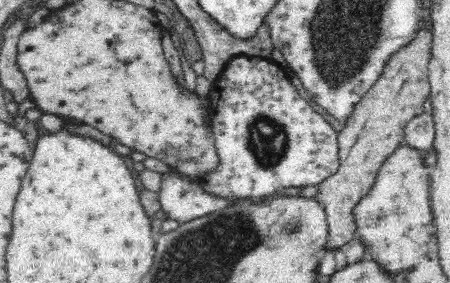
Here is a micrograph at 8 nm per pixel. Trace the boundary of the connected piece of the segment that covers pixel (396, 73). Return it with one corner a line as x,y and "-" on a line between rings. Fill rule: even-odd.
423,29
418,31
411,47
405,47
401,53
393,55
368,93
357,103
351,119
337,133
337,171
318,185
312,197
312,202
324,211
328,229
320,255
343,250
357,237
355,207
371,191
383,160
405,144
406,123
414,115
423,112
423,103
428,99
430,90
429,41
429,32

